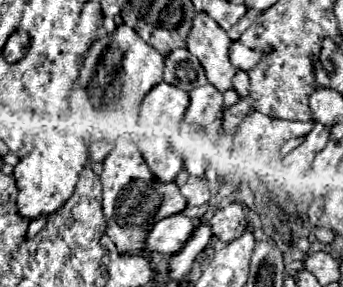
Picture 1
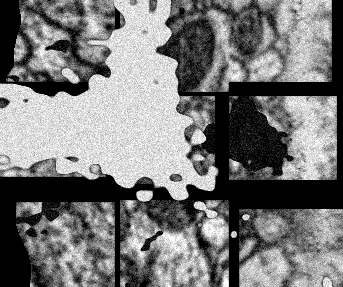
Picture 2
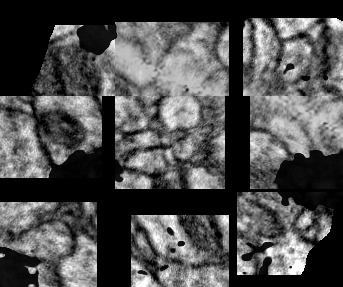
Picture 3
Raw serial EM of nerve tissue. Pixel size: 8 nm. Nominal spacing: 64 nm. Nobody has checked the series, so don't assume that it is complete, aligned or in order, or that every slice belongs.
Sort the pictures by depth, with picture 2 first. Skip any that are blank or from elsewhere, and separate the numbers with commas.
2, 1, 3

